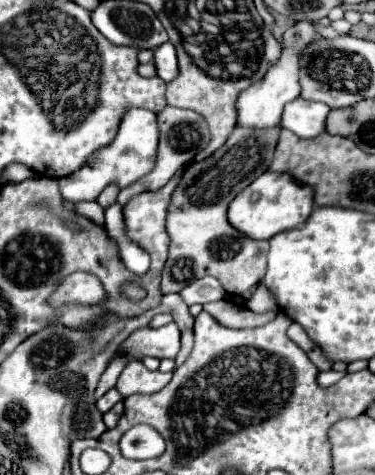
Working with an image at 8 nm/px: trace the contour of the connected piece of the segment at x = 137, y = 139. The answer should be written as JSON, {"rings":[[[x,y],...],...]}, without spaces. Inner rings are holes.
{"rings":[[[141,108],[127,110],[121,118],[113,144],[105,146],[105,150],[97,150],[97,154],[81,170],[59,180],[63,198],[71,200],[71,202],[95,200],[101,194],[101,190],[111,182],[119,184],[119,188],[125,188],[131,182],[139,180],[153,168],[153,160],[155,160],[155,152],[157,152],[157,138],[159,138],[157,118],[151,110],[141,110]]]}

